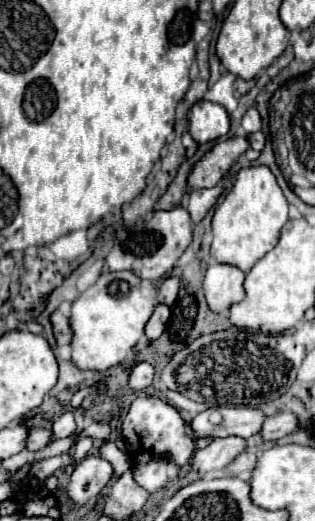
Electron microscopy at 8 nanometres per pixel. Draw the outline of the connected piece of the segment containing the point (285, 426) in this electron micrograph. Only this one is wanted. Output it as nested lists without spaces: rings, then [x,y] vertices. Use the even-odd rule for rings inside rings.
[[[276,412],[274,416],[266,416],[262,422],[260,436],[264,442],[274,442],[286,434],[292,434],[298,428],[298,418],[292,412]]]

